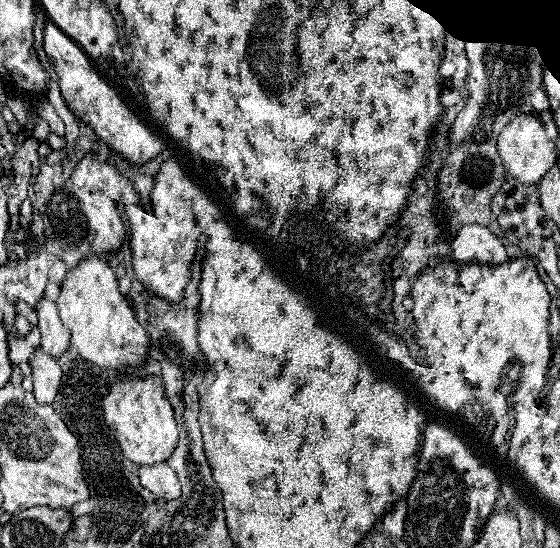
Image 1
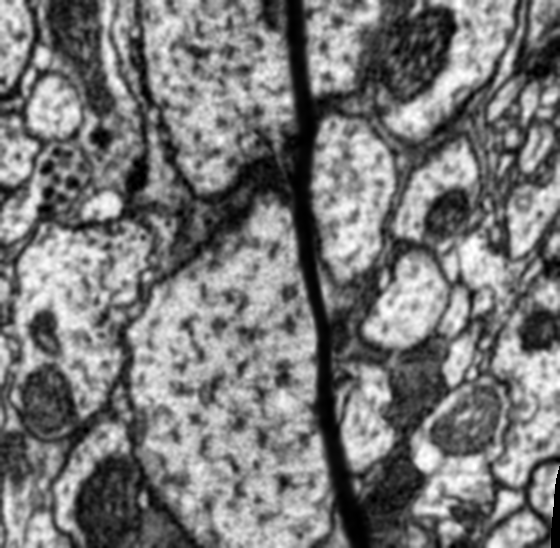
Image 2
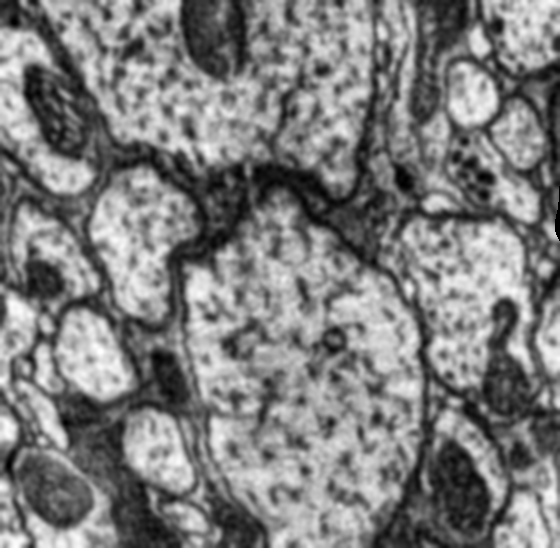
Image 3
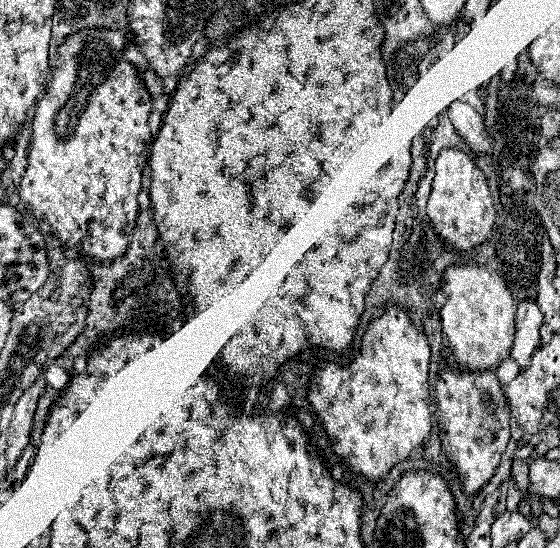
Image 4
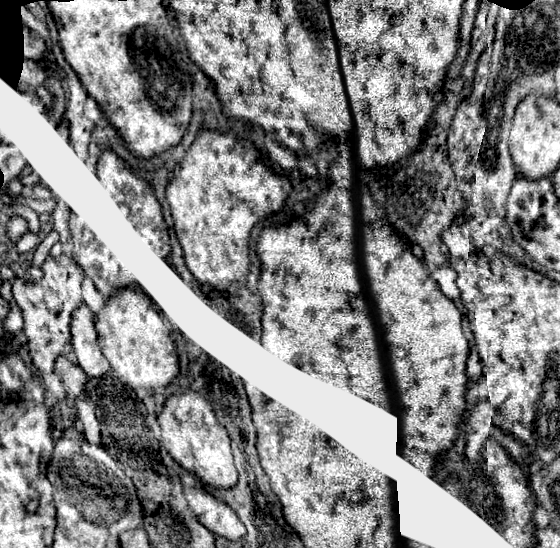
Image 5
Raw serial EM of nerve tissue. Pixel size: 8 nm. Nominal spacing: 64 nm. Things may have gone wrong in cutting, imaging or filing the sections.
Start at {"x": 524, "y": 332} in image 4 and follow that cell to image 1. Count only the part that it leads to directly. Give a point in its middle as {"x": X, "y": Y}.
{"x": 54, "y": 339}

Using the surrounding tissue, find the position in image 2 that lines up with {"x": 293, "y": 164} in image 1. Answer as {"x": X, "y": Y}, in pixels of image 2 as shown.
{"x": 266, "y": 106}

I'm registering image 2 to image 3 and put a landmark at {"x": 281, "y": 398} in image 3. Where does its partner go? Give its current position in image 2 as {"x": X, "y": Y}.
{"x": 281, "y": 379}

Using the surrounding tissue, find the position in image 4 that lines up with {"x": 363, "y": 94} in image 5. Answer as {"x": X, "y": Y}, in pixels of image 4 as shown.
{"x": 188, "y": 450}

